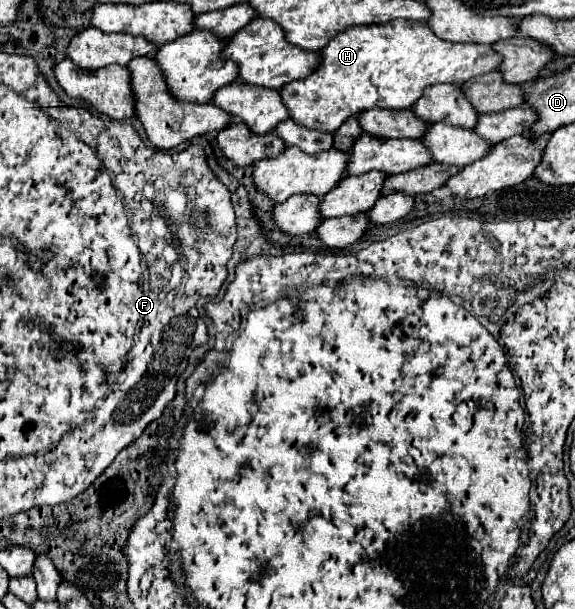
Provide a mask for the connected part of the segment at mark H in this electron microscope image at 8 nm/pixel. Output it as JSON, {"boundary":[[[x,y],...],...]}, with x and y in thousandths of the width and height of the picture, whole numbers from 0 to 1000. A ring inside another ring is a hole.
{"boundary":[[[682,33],[671,39],[633,39],[581,59],[557,82],[553,112],[525,131],[494,138],[487,158],[511,200],[539,213],[577,220],[602,194],[630,181],[713,177],[741,141],[765,135],[800,138],[856,118],[866,105],[870,92],[859,89],[852,76],[762,66],[737,36]]]}

